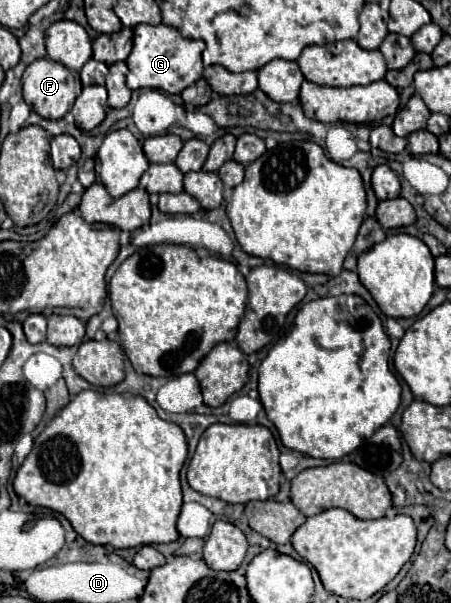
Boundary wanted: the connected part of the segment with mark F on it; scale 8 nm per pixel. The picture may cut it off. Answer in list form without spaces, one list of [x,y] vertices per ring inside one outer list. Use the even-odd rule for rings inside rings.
[[[43,57],[23,73],[23,99],[43,119],[61,119],[81,91],[75,82],[67,67]]]

